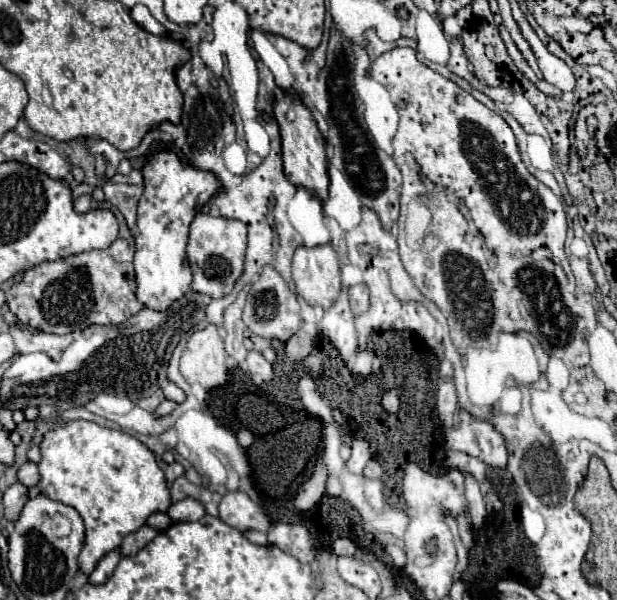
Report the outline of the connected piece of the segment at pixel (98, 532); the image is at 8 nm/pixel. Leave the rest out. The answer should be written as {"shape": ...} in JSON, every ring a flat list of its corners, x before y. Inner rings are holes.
{"shape":[[78,419,62,425,56,431,50,431,40,443,40,451,42,461,38,463,40,469,38,487,42,495,74,507,86,525,86,541,78,557,80,571,84,571,86,575,94,571,98,559,104,553,116,549,128,533,138,531,152,513,158,511,164,513,170,507,170,493,166,487,166,479,162,469,156,465,154,453,146,445,142,445,136,437,124,431,114,431,108,427,100,427,92,421]]}

